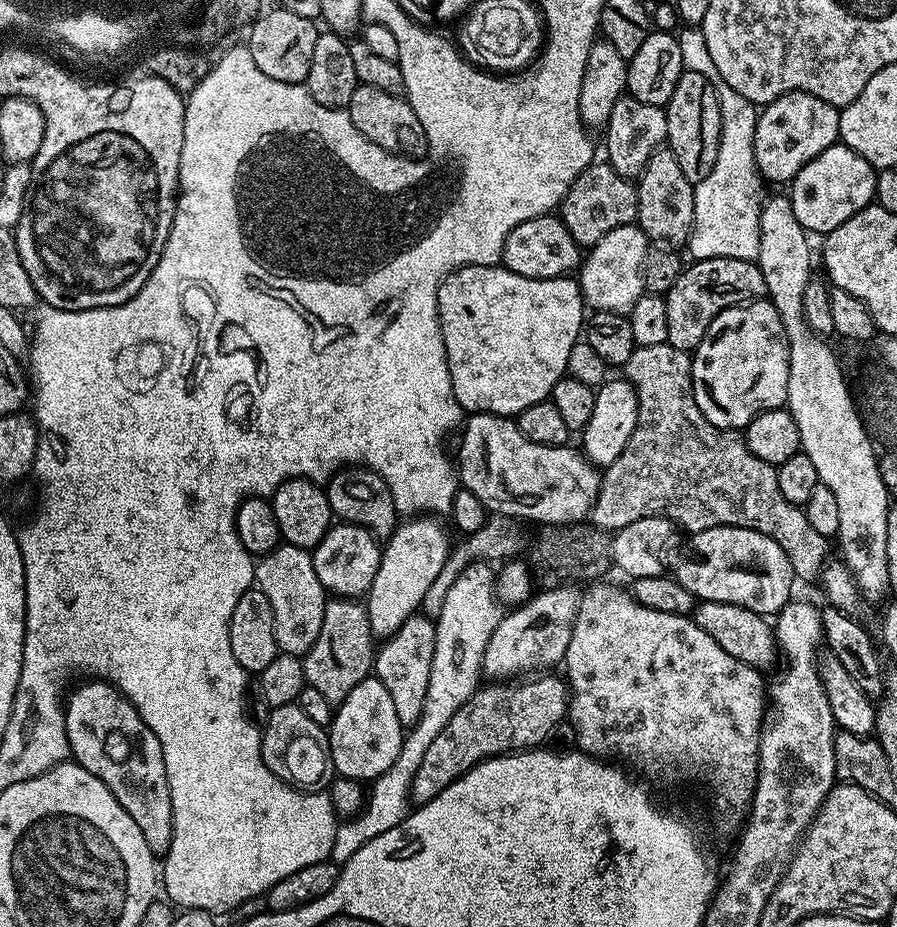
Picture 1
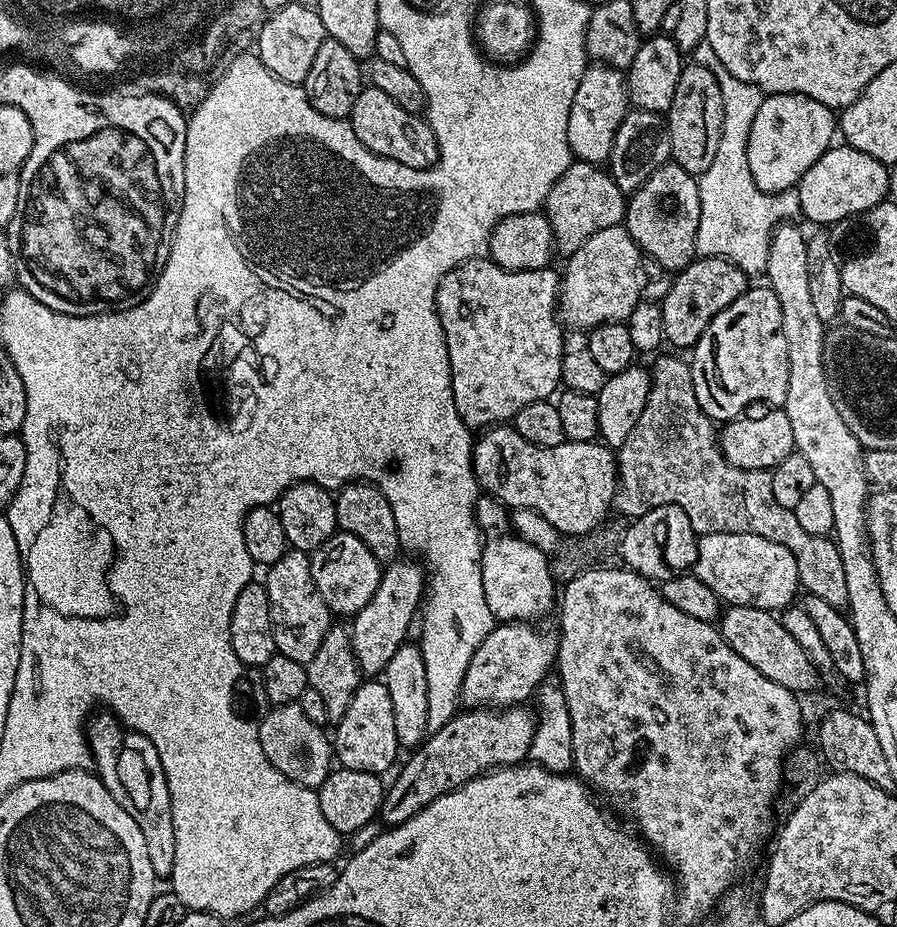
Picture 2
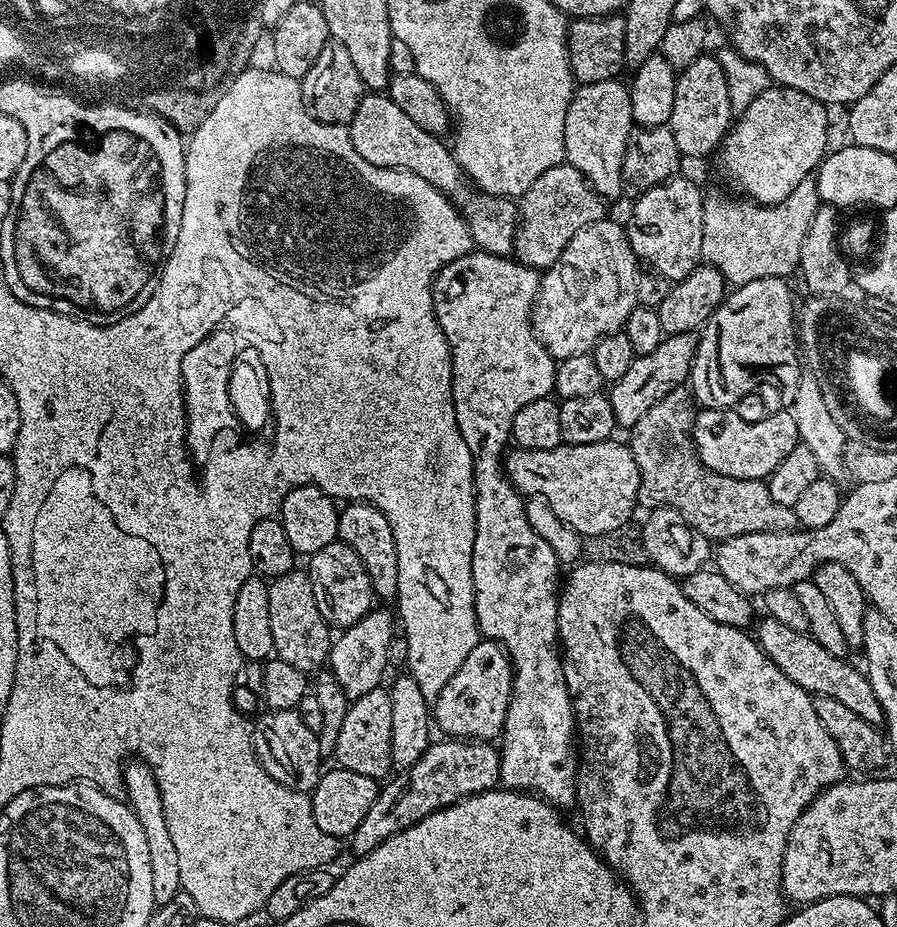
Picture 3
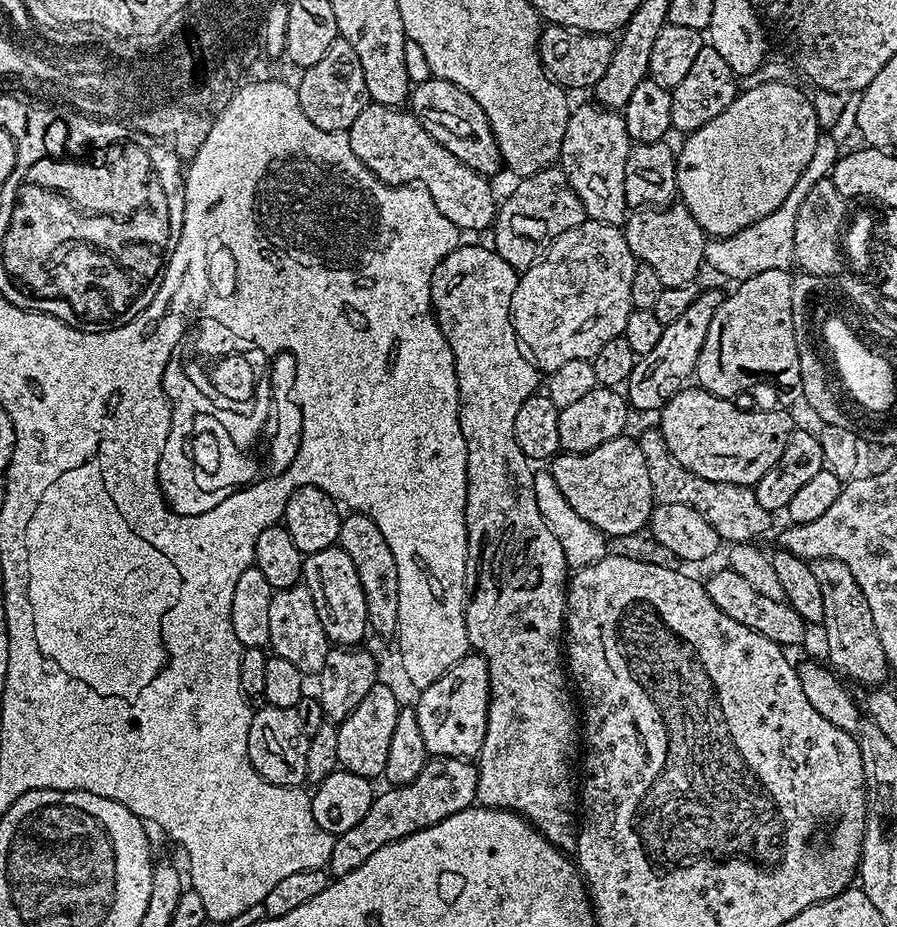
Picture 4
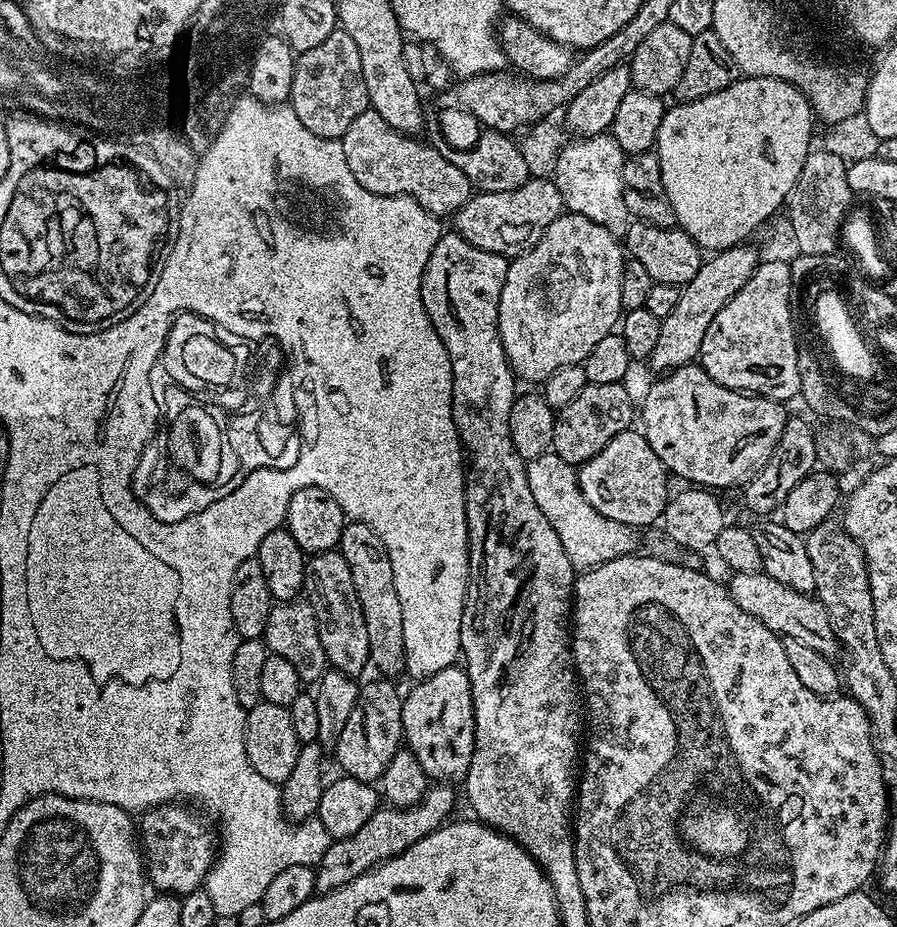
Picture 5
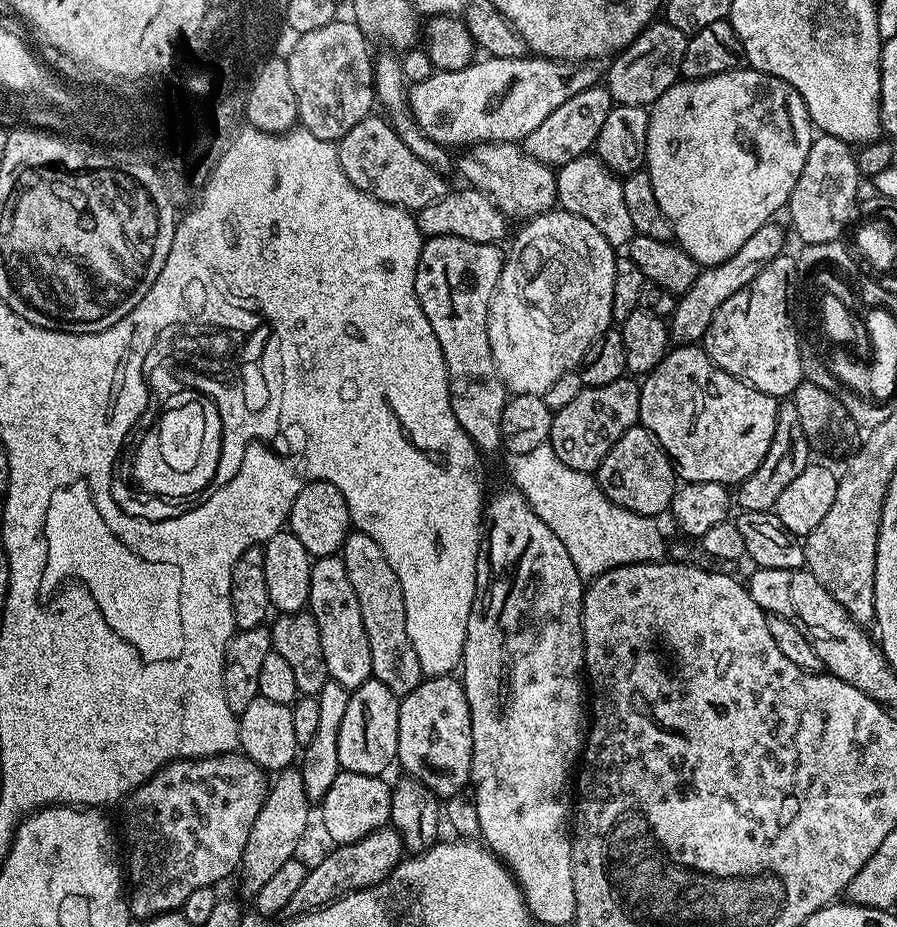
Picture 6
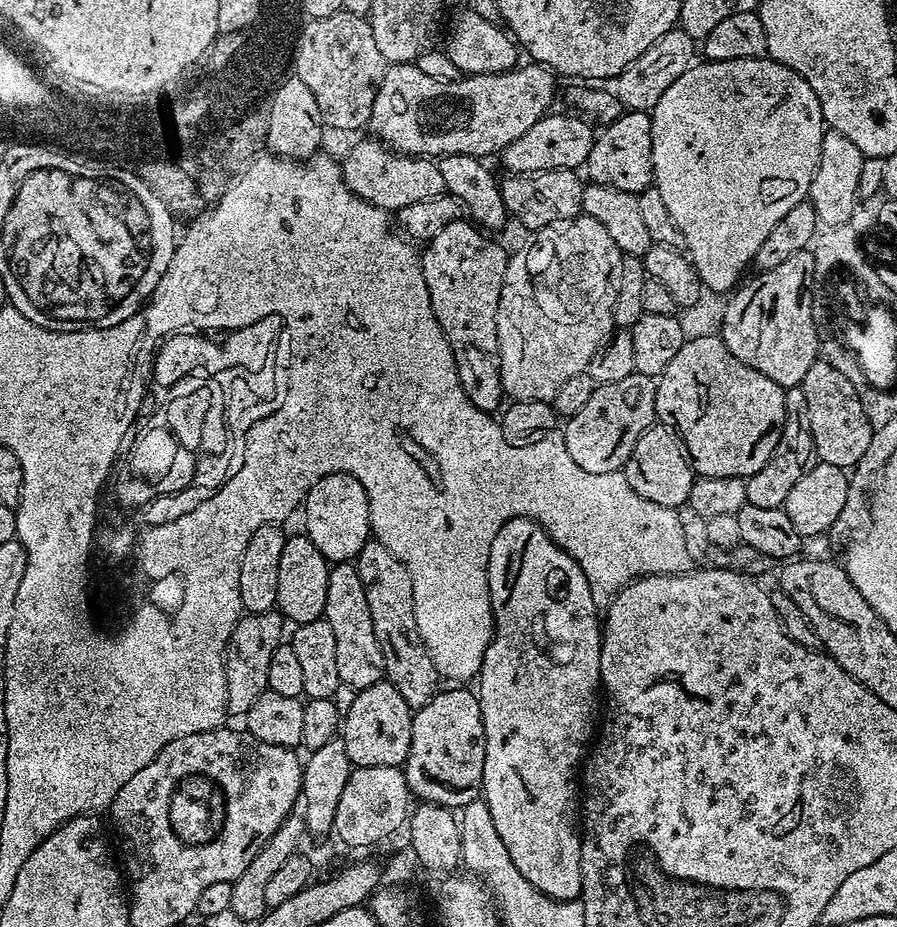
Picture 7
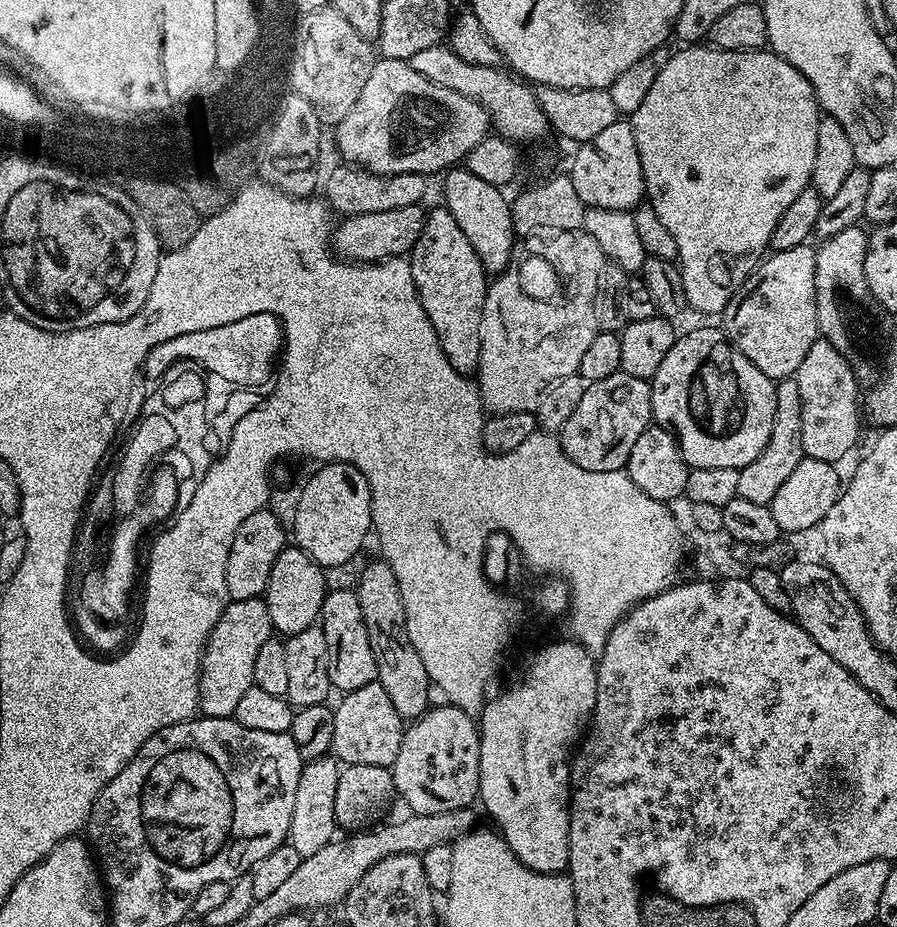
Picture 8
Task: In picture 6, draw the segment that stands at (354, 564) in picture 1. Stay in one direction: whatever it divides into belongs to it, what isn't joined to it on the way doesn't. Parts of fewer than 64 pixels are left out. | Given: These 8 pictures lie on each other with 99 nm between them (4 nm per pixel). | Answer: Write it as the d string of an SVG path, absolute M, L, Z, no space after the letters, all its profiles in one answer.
M339 555L313 559L308 608L318 622L318 634L322 634L322 658L326 658L329 677L349 690L373 679L370 638L366 626L362 626L362 606L358 606L358 594L354 594L354 586L350 586L350 574L346 574Z

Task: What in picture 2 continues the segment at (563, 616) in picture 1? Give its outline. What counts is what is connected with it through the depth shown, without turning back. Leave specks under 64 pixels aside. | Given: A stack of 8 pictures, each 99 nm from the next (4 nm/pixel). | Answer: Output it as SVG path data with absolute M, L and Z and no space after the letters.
M500 622L491 634L474 650L466 678L462 678L460 699L465 709L493 706L520 706L533 699L548 671L553 671L560 637L555 631L537 627L532 622Z

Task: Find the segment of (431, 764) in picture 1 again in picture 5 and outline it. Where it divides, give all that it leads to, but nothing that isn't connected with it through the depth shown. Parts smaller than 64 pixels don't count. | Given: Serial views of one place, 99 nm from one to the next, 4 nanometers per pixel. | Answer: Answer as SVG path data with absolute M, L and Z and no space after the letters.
M444 782L429 787L424 797L409 808L380 806L354 834L333 839L326 854L322 854L319 864L315 865L317 893L335 892L337 888L346 886L346 882L354 882L354 878L366 874L385 860L402 854L407 848L414 846L414 842L426 838L441 827L451 817L448 815L456 804L456 796L448 788L451 787Z

